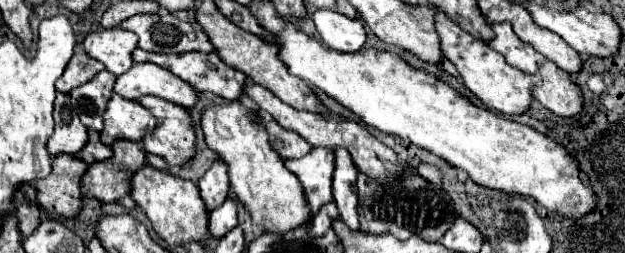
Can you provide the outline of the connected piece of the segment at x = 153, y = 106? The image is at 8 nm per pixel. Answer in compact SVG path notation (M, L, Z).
M156 96L138 100L158 120L156 128L144 136L144 150L164 158L170 166L180 166L194 156L194 128L186 108Z

